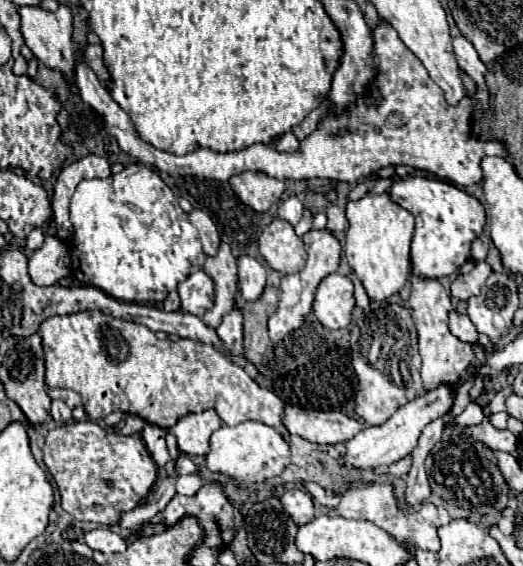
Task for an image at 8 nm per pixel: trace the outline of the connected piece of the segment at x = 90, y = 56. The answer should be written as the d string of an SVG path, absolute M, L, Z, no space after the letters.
M87 45L85 47L85 61L97 73L99 81L111 81L111 73L103 63L103 47L101 45Z

